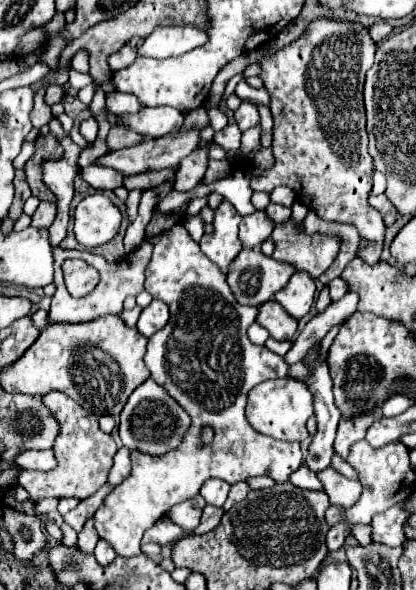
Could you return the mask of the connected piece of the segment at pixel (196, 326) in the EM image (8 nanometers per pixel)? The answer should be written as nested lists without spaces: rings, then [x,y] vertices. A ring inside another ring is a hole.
[[[158,208],[152,210],[152,220],[146,226],[144,234],[146,242],[152,242],[152,260],[146,268],[146,284],[144,288],[158,300],[166,302],[170,306],[170,320],[168,324],[158,330],[148,340],[148,352],[144,356],[144,362],[152,374],[152,380],[160,384],[192,418],[192,424],[188,432],[184,434],[184,440],[178,448],[162,454],[162,456],[150,456],[140,450],[132,450],[132,472],[130,476],[118,484],[102,502],[98,512],[94,514],[94,528],[98,530],[100,538],[104,538],[118,556],[138,556],[140,554],[140,542],[142,534],[154,526],[156,520],[160,520],[174,504],[184,502],[186,498],[192,498],[198,494],[200,486],[208,478],[220,478],[228,484],[242,482],[250,476],[268,476],[276,484],[290,482],[292,472],[298,470],[302,464],[302,452],[296,442],[280,442],[270,436],[264,436],[256,432],[250,422],[246,420],[246,396],[248,392],[272,378],[286,378],[288,376],[288,364],[282,356],[270,352],[266,346],[256,346],[248,340],[246,330],[256,320],[258,308],[240,306],[224,278],[224,272],[208,260],[200,246],[190,238],[188,230],[184,228],[182,216],[174,212],[162,212]],[[202,424],[210,424],[216,430],[214,442],[210,446],[200,448],[200,428]]]

